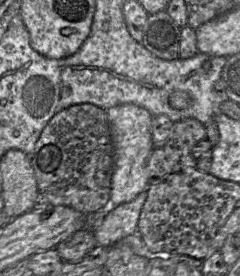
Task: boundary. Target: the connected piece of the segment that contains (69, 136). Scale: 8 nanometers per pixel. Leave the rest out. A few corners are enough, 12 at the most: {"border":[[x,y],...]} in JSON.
{"border":[[106,110],[56,113],[30,161],[52,206],[85,216],[110,199]]}

